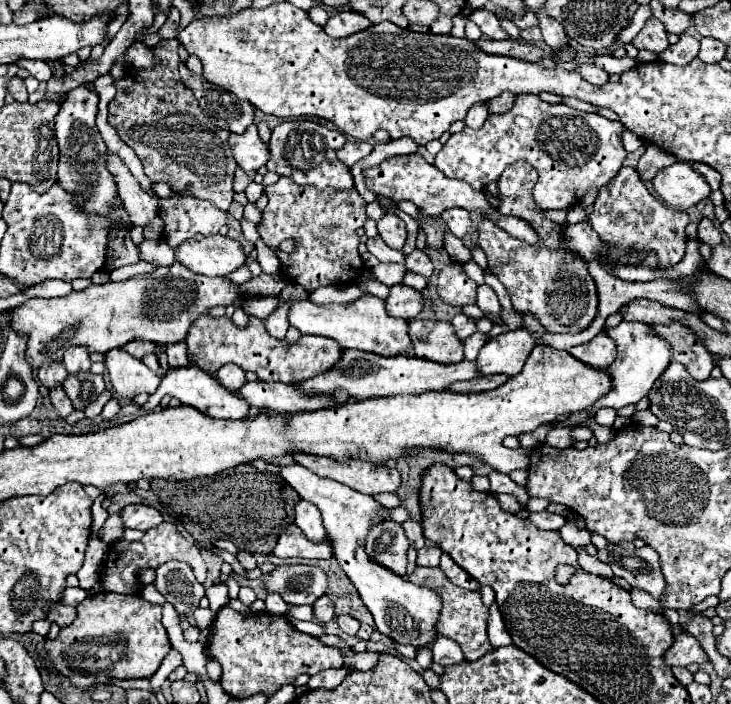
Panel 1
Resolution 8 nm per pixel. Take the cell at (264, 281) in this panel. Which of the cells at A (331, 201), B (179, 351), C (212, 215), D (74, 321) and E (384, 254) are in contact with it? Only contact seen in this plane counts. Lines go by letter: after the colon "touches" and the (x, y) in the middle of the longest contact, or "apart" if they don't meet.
A: touches (284, 277)
B: apart
C: apart
D: touches (262, 295)
E: apart

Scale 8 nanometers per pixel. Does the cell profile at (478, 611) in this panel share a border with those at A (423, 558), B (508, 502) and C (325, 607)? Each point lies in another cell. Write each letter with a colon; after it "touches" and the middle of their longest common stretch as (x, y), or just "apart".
A: touches (428, 566)
B: apart
C: apart

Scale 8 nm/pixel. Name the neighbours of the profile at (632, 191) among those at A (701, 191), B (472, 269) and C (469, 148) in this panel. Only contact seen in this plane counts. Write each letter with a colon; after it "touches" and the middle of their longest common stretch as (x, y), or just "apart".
A: touches (669, 205)
B: apart
C: touches (611, 178)

